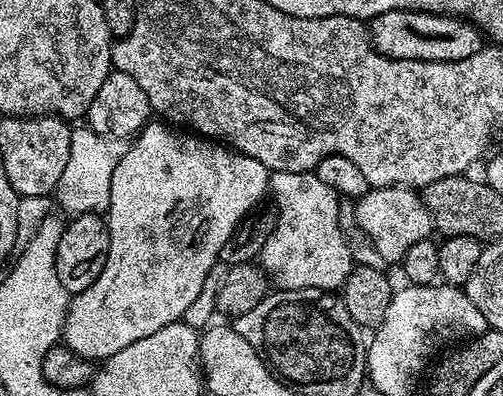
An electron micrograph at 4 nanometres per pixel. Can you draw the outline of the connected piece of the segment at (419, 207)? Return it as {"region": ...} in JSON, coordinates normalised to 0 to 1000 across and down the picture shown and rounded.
{"region":[[[738,472],[718,500],[704,505],[704,518],[710,568],[726,583],[734,609],[750,624],[750,636],[763,649],[763,667],[791,667],[805,649],[805,639],[813,639],[813,626],[829,619],[829,609],[859,601],[857,540],[831,480],[813,472]]]}

